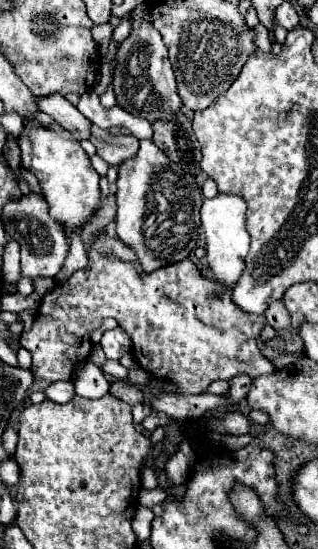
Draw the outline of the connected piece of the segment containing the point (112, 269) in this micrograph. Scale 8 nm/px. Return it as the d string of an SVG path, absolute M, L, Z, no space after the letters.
M93 246L87 252L91 258L99 256L101 266L87 266L77 270L69 280L47 292L41 298L35 322L31 324L29 332L21 334L21 346L27 348L33 356L31 374L35 380L71 380L75 364L81 362L79 348L87 344L85 340L91 336L91 332L103 326L105 318L115 318L117 324L131 336L133 358L137 364L153 378L169 380L175 384L181 394L205 394L209 384L215 380L231 380L239 374L247 374L251 380L255 380L261 374L275 374L279 370L269 358L261 354L257 346L257 336L267 324L265 316L245 314L231 298L233 290L215 290L219 288L215 286L215 280L203 278L199 268L189 258L163 266L153 274L139 274L133 262L99 254Z

